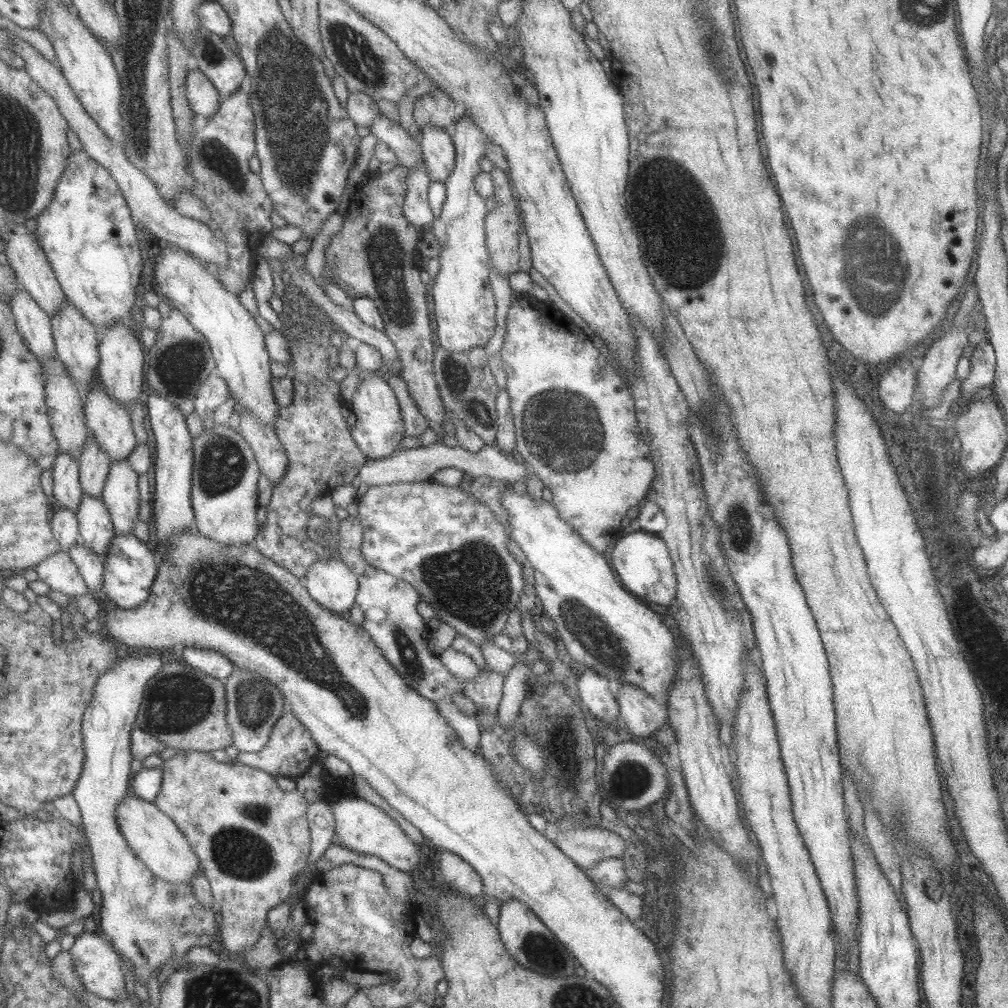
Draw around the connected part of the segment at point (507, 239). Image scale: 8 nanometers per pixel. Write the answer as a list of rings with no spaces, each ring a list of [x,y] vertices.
[[[496,168],[491,174],[496,186],[494,200],[497,204],[490,210],[486,218],[487,243],[491,252],[490,264],[496,272],[506,277],[513,274],[513,272],[520,271],[521,252],[519,252],[519,244],[521,244],[521,227],[525,226],[525,224],[521,223],[523,214],[509,172]]]

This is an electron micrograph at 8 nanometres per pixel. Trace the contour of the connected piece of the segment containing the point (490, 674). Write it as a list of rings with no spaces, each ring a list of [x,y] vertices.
[[[486,666],[485,671],[480,672],[480,677],[475,681],[464,682],[464,694],[479,708],[479,725],[483,734],[485,729],[491,729],[495,725],[498,716],[498,708],[503,702],[504,686],[507,684],[508,674],[493,671]]]

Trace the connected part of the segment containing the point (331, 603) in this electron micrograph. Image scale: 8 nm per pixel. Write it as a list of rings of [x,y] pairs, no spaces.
[[[318,560],[309,569],[305,585],[321,606],[335,614],[343,614],[357,605],[358,575],[343,560]]]

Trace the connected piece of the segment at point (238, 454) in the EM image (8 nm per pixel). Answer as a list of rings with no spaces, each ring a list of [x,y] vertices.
[[[227,422],[221,425],[215,424],[211,429],[203,429],[201,434],[194,438],[194,467],[192,499],[195,515],[197,515],[198,531],[205,534],[207,538],[226,546],[240,547],[255,543],[261,529],[259,518],[257,518],[257,508],[260,507],[259,476],[263,472],[250,442],[247,442],[239,429],[231,429]]]

